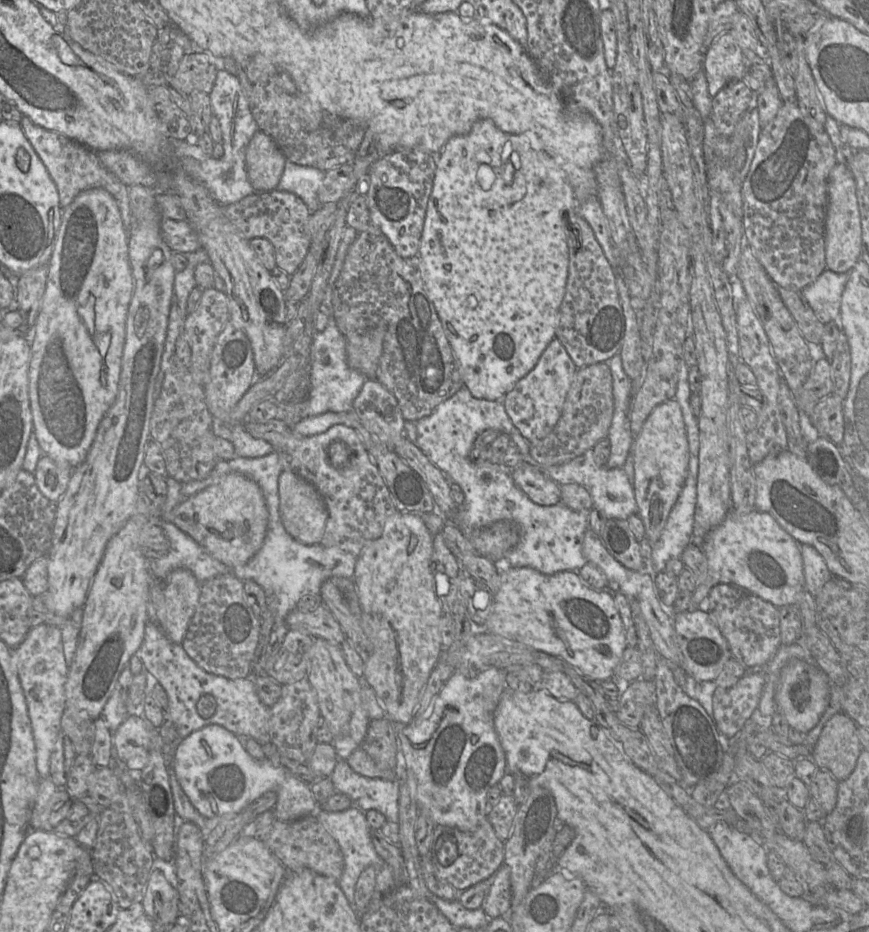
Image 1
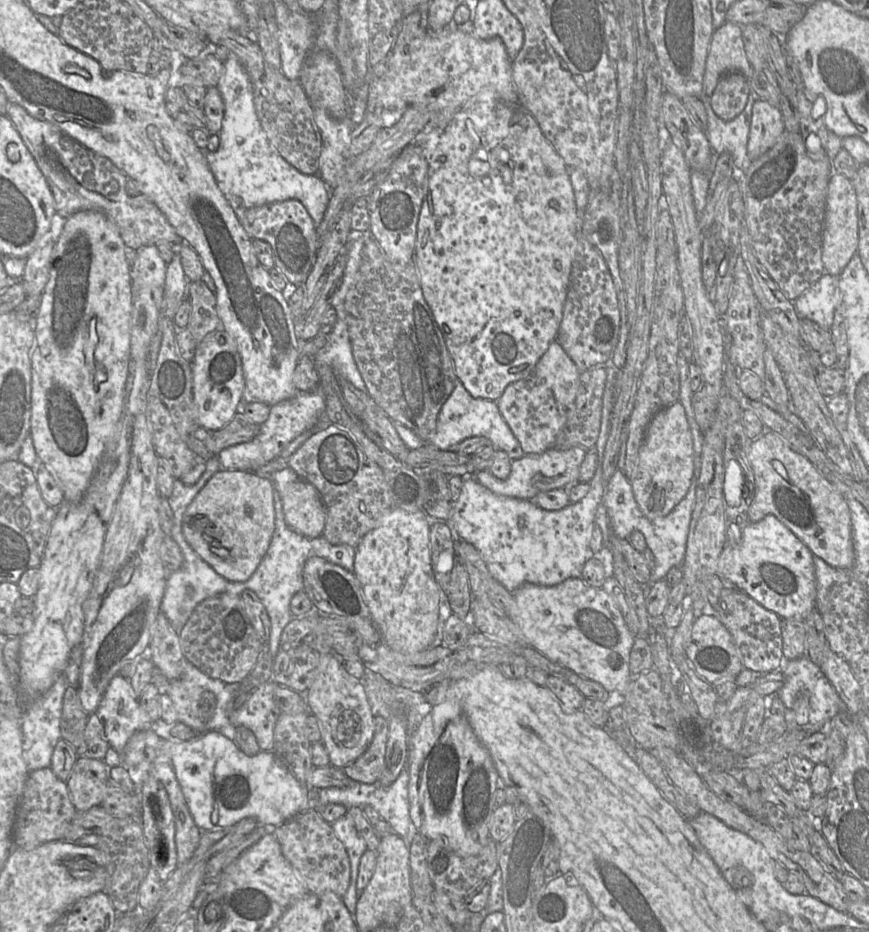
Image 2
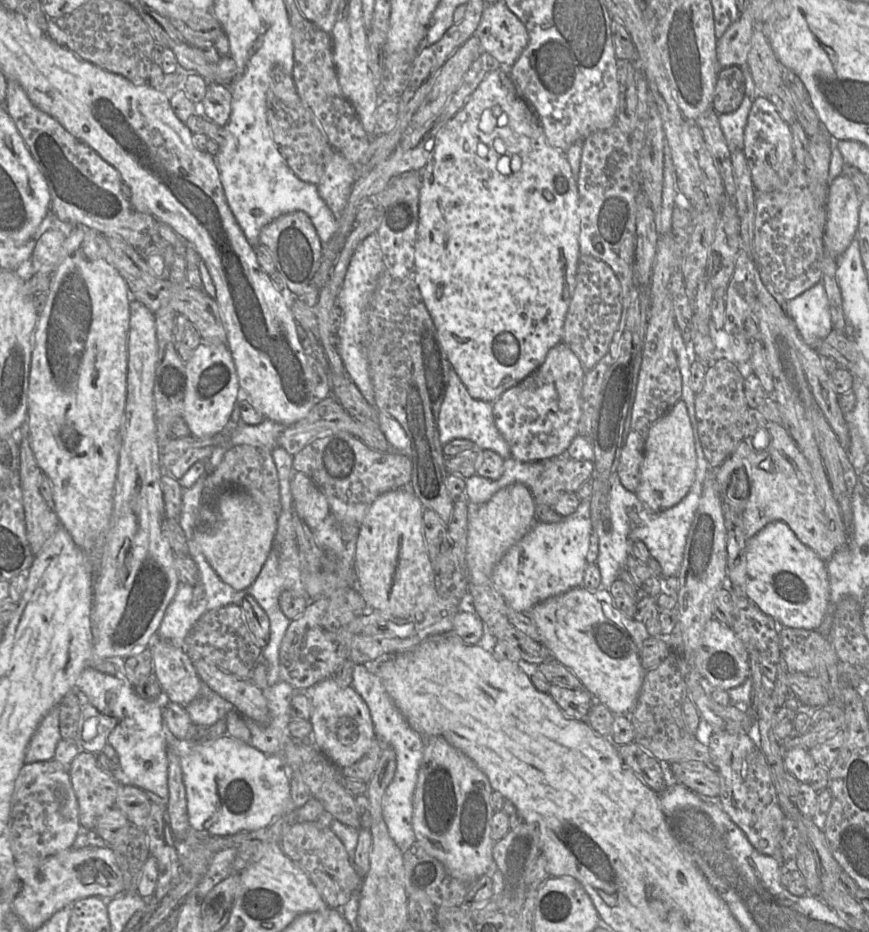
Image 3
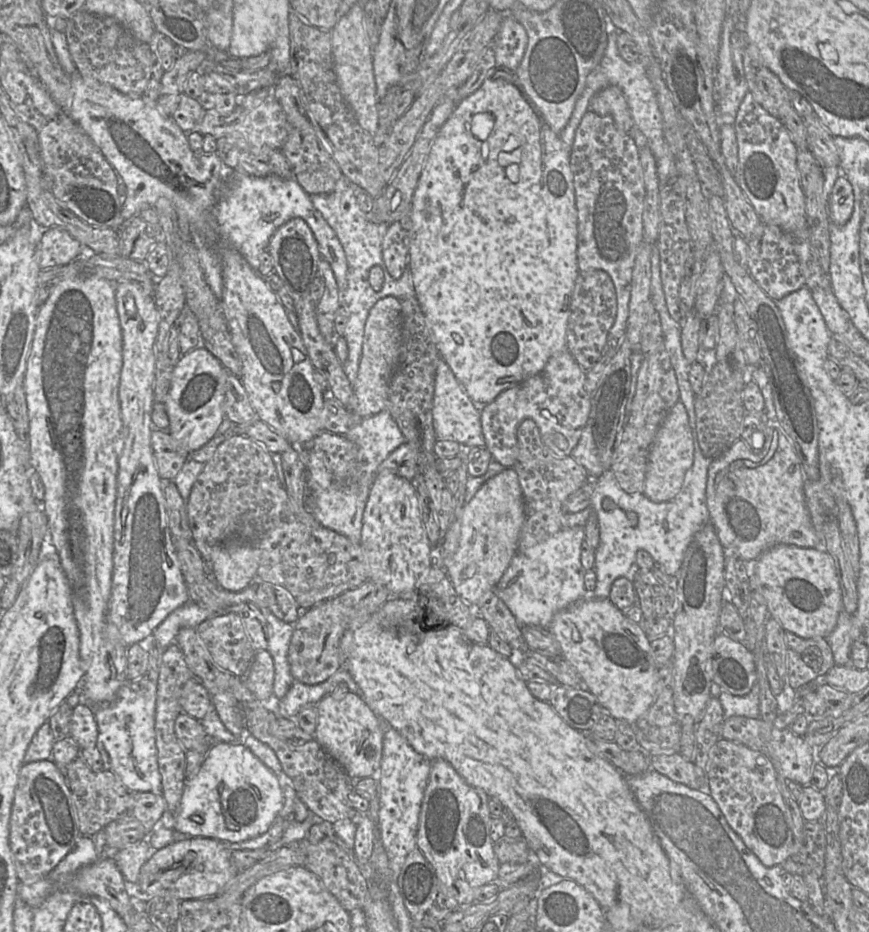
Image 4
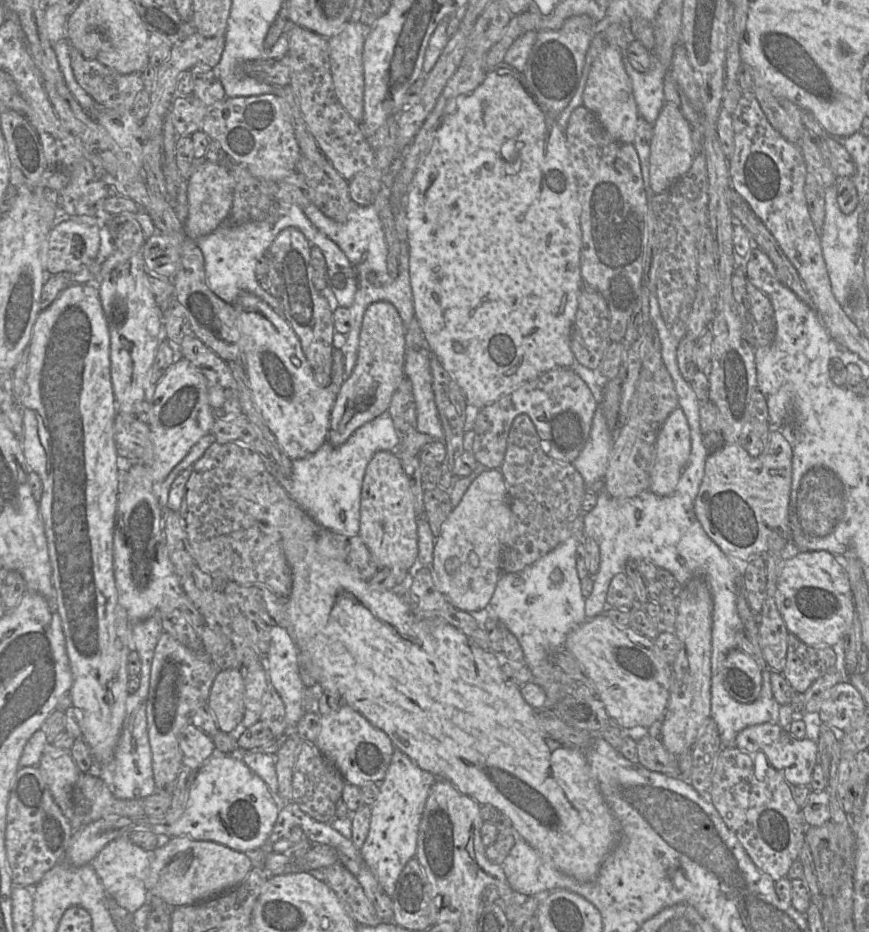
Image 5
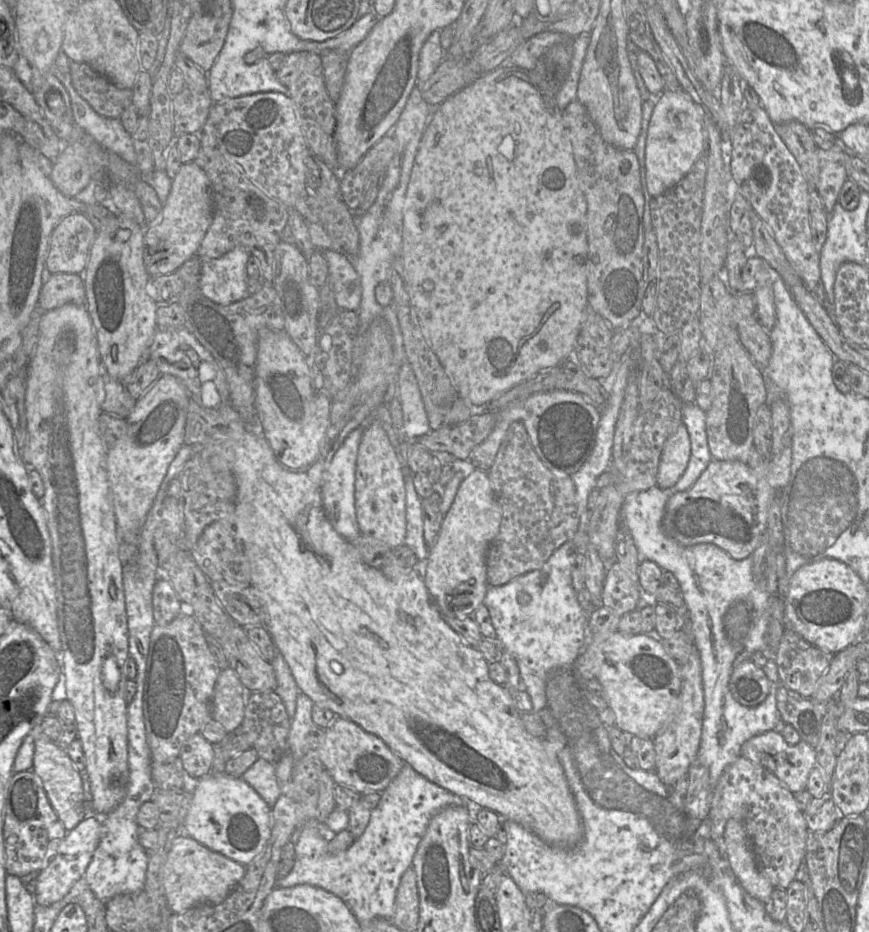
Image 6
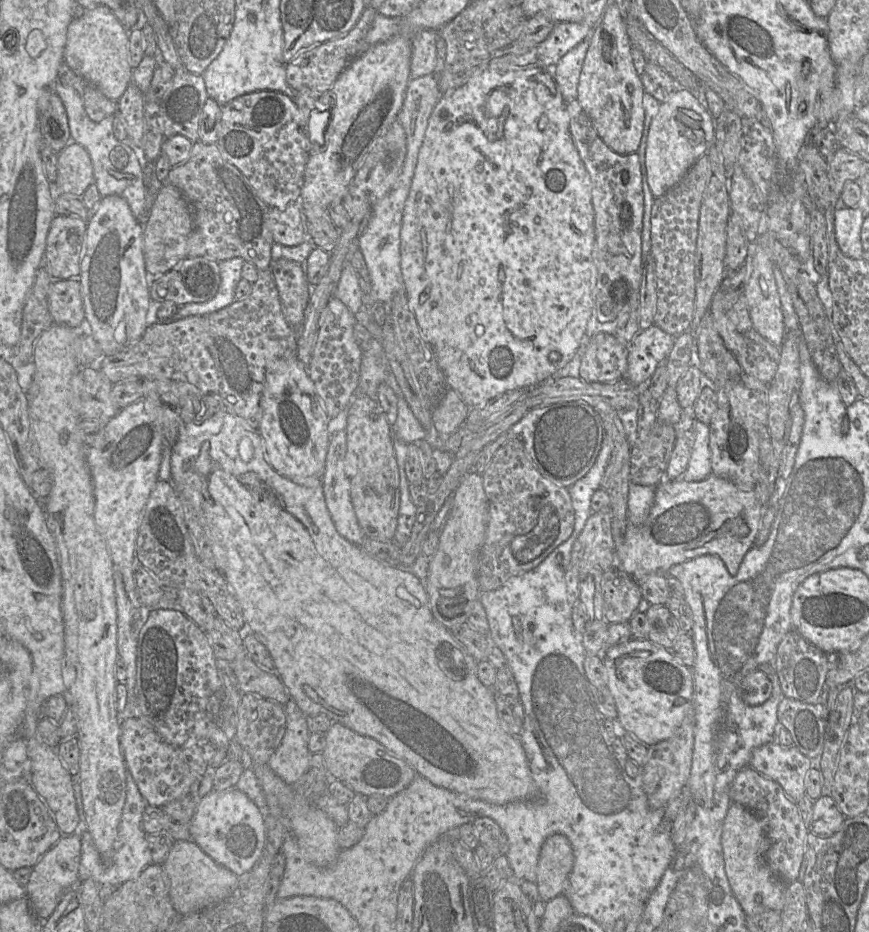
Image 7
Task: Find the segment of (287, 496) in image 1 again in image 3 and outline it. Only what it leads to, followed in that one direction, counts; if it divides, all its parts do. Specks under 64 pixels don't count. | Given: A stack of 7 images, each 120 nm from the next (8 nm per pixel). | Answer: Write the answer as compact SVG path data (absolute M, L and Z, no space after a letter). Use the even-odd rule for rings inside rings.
M293 472L290 490L295 513L311 530L318 527L330 513L324 493L301 472Z

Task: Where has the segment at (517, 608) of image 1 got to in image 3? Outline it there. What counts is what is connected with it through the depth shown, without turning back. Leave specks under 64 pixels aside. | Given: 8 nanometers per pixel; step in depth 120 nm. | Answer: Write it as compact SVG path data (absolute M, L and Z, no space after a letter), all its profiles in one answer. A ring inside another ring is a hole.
M583 586L572 588L538 603L528 614L536 625L541 644L549 650L553 659L579 678L583 688L593 695L594 701L604 704L614 715L630 714L637 702L646 672L640 661L643 640L635 627L635 620L616 608L608 591L589 591Z

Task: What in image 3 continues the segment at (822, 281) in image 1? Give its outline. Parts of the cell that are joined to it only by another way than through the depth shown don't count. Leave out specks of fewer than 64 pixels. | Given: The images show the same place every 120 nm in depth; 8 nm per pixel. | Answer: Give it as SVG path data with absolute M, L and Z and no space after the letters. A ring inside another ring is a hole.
M821 281L787 301L787 312L801 339L812 348L833 330L829 303Z

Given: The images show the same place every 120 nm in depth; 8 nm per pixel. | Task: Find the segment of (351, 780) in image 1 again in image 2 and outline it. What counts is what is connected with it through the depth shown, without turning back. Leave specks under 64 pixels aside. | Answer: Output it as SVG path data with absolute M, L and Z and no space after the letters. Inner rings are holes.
M408 762L405 763L400 775L390 786L382 786L379 783L351 782L349 786L344 788L328 787L320 789L319 807L327 804L342 804L347 809L351 807L362 808L366 805L373 807L378 811L381 818L391 825L394 832L402 837L407 847L410 847L413 837L418 833L410 818Z

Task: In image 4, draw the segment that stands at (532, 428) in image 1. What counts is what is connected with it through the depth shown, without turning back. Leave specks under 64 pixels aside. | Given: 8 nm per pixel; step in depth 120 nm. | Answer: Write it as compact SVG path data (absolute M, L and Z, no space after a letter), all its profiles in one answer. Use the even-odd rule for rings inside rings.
M568 350L554 354L544 368L527 380L502 391L491 403L481 411L481 425L485 439L485 447L505 468L512 468L518 456L517 429L525 419L532 419L539 428L543 443L556 457L571 456L582 431L589 419L591 398L585 388L586 370L574 359Z

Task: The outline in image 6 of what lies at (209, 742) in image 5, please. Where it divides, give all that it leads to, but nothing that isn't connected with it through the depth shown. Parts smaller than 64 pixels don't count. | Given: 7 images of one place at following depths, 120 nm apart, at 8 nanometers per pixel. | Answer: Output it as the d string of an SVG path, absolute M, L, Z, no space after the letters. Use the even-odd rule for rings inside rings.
M200 733L193 734L183 743L179 759L186 777L200 778L211 772L214 746Z

